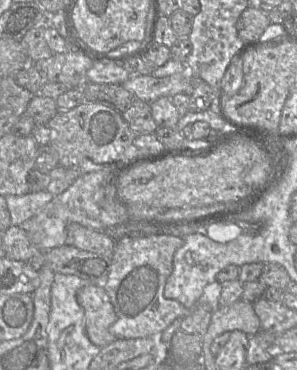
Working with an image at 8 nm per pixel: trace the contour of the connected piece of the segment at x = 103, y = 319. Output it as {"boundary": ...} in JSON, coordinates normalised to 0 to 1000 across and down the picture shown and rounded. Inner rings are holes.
{"boundary":[[[300,765],[259,789],[259,814],[283,838],[290,905],[306,927],[347,941],[380,924],[367,886],[391,851],[350,778]]]}

